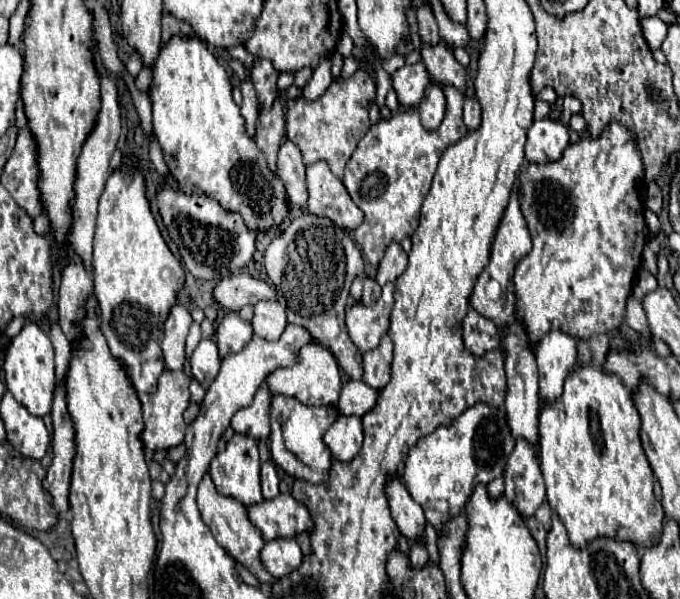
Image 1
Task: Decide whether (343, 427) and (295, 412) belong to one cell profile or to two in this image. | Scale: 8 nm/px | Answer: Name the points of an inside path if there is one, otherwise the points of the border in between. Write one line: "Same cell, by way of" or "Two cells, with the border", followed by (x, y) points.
Two cells, with the border (333, 460), (330, 450), (326, 447), (326, 444), (324, 443), (323, 436), (326, 434), (326, 431), (334, 424), (334, 421), (338, 419), (339, 415)

